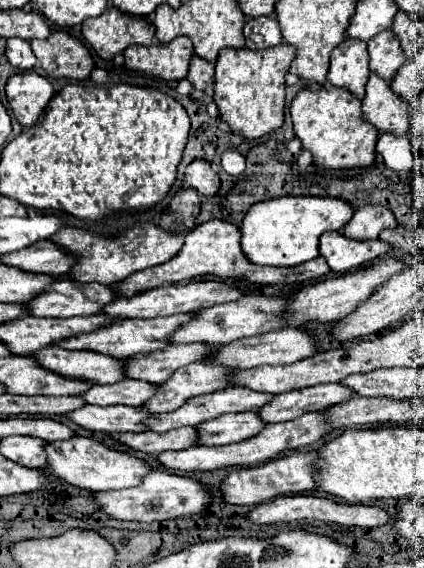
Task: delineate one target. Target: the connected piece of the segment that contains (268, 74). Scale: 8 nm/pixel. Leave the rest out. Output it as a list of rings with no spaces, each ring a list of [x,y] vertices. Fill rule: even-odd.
[[[280,43],[272,49],[222,49],[216,61],[214,75],[214,103],[220,111],[224,123],[230,131],[244,133],[246,139],[258,139],[284,121],[284,93],[286,93],[286,73],[294,61],[294,47],[290,43]]]

